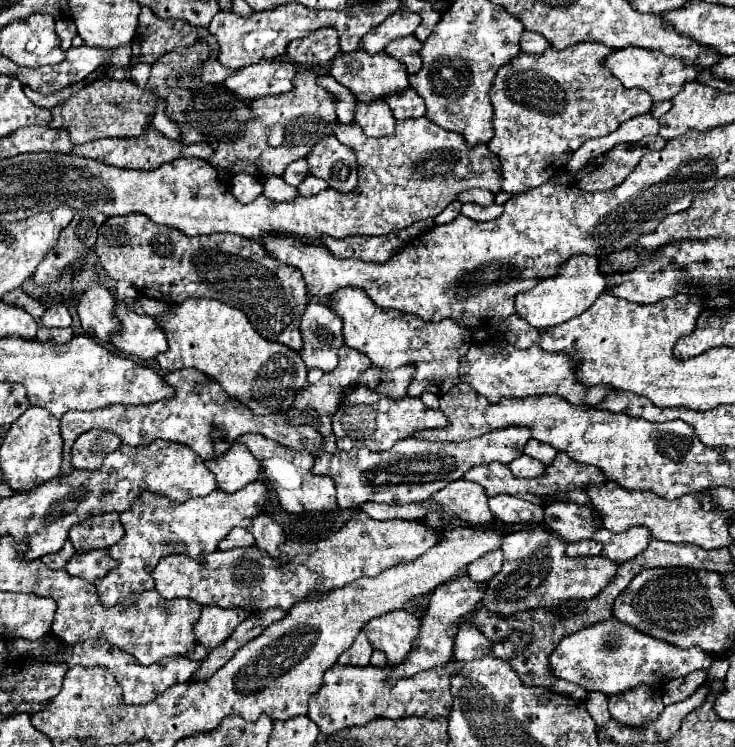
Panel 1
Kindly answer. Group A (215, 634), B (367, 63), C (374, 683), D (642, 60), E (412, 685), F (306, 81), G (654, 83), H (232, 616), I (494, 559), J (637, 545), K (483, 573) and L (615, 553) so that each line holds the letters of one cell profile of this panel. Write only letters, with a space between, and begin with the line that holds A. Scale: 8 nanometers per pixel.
A H
B
C E
D G
F
I K
J L

